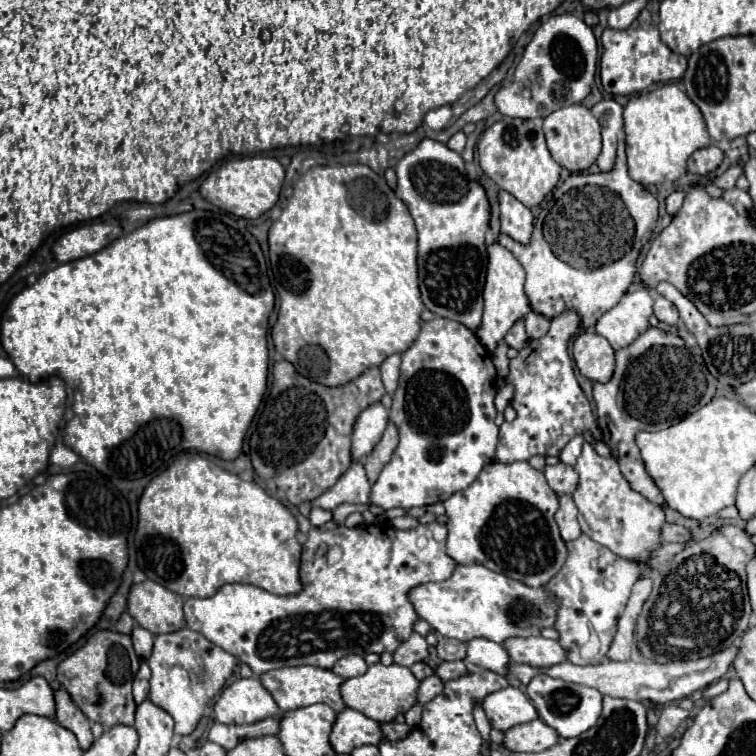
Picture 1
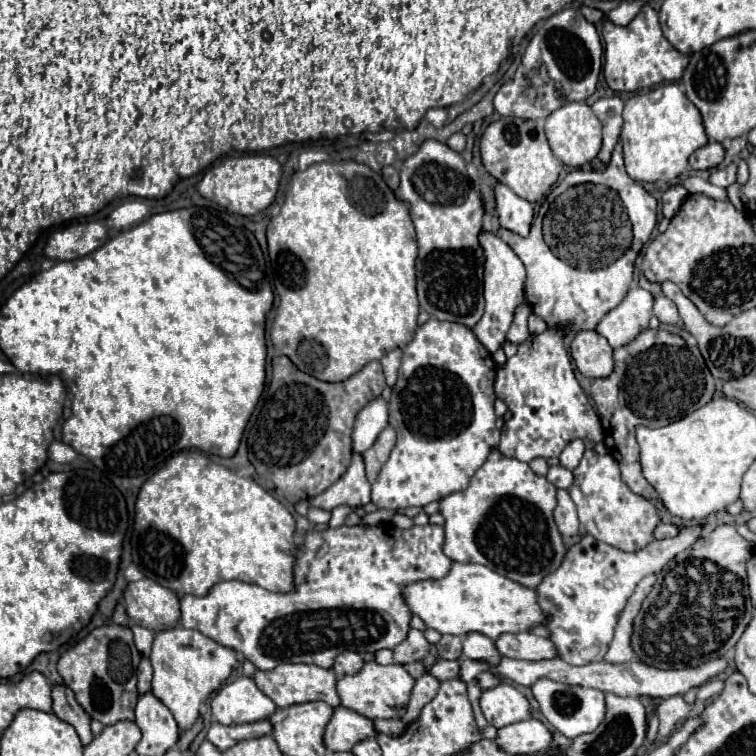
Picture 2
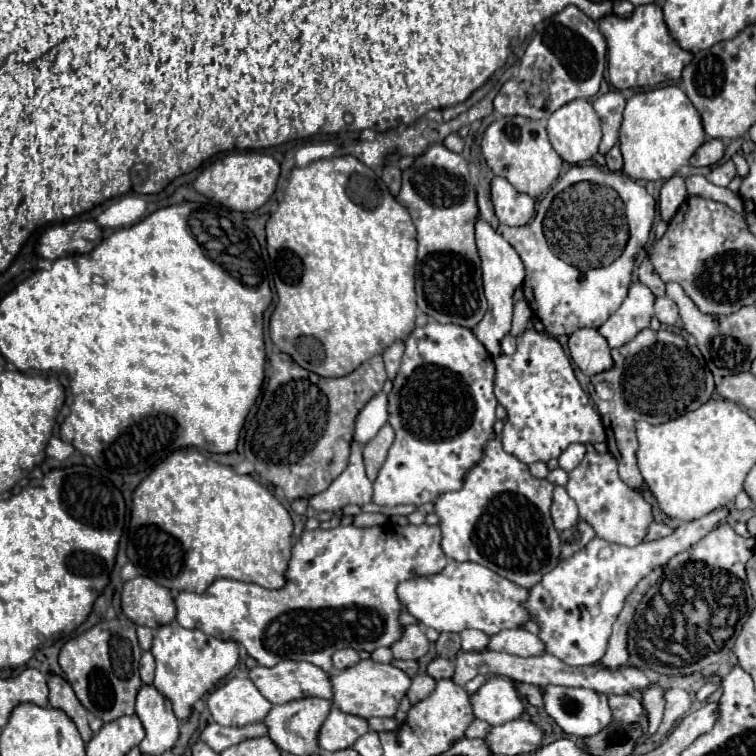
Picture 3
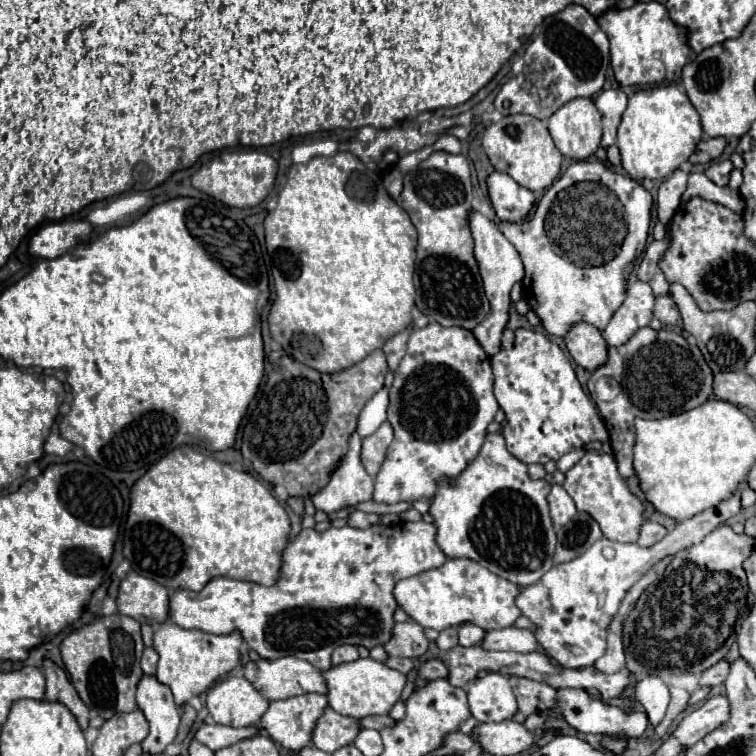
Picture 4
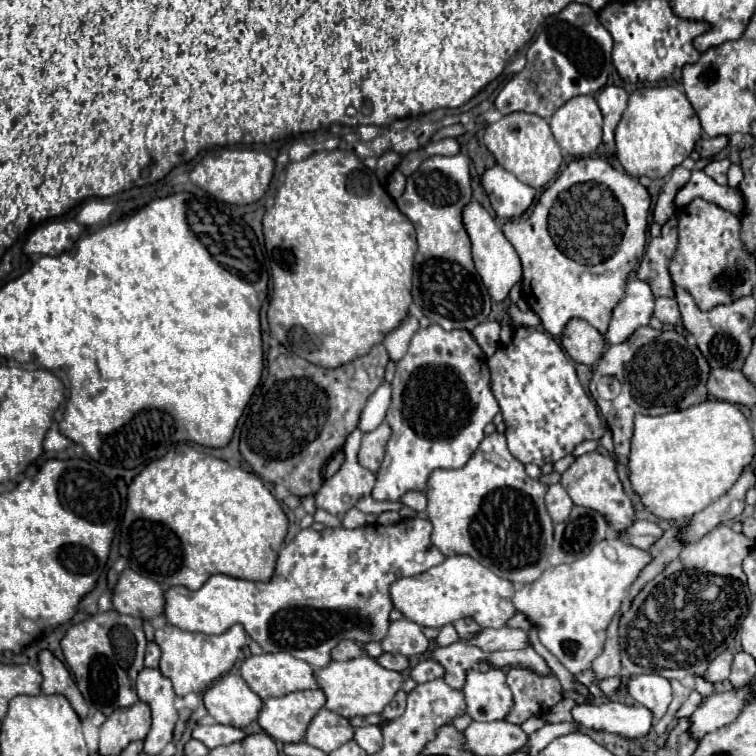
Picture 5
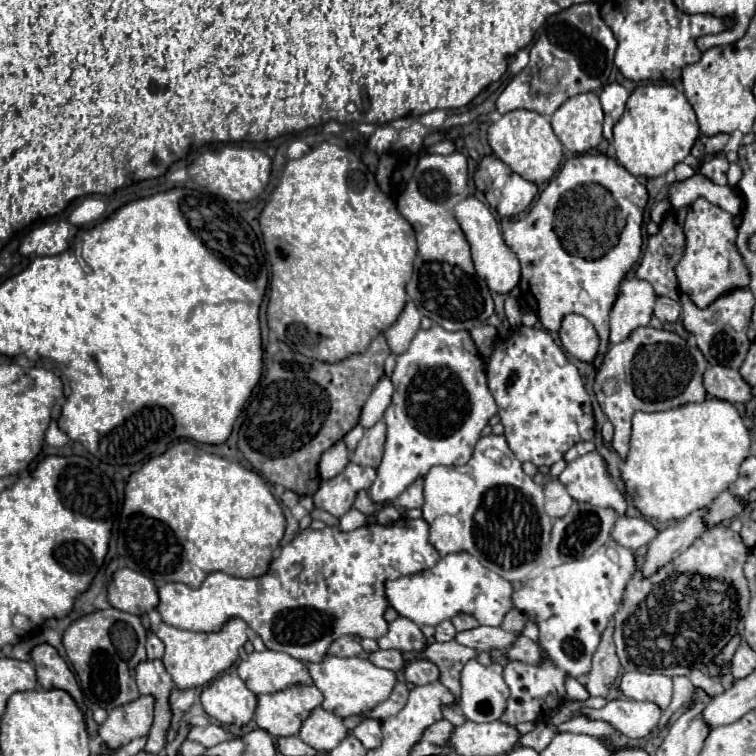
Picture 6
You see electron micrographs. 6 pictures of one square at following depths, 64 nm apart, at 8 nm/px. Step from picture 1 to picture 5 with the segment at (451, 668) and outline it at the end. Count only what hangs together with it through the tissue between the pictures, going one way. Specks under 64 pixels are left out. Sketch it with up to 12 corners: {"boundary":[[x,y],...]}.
{"boundary":[[432,658],[410,668],[410,678],[424,684],[444,676],[444,668]]}

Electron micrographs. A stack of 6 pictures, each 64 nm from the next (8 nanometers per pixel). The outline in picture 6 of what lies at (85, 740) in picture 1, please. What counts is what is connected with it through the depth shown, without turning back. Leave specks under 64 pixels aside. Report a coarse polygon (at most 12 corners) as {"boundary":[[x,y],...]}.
{"boundary":[[34,646],[38,684],[66,690],[82,708],[76,676],[54,646]]}

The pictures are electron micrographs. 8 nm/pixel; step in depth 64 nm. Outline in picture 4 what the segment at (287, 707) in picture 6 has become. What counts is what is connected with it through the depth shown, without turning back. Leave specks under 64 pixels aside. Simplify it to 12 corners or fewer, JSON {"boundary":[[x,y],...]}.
{"boundary":[[328,700],[270,702],[260,726],[286,750],[310,746]]}

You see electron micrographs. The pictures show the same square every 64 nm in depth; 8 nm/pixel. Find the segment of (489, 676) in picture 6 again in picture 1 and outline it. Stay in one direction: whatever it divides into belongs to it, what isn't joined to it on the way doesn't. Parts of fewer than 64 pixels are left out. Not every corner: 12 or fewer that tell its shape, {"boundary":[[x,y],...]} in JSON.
{"boundary":[[514,686],[488,694],[482,708],[502,732],[538,718]]}

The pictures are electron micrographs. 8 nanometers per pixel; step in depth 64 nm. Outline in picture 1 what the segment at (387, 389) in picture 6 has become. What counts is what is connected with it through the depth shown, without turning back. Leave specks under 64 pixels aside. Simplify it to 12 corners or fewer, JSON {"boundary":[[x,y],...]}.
{"boundary":[[382,402],[360,412],[352,432],[352,460],[372,452],[386,424]]}

